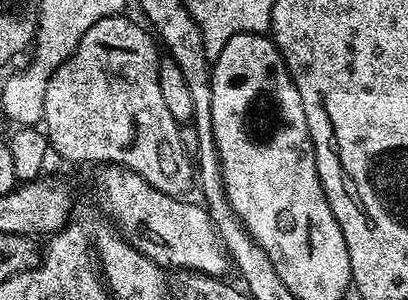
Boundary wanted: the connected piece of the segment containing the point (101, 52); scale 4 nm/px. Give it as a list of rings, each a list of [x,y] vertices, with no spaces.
[[[116,16],[101,19],[97,24],[93,24],[93,28],[89,28],[89,32],[85,32],[81,44],[75,49],[73,66],[91,74],[91,94],[85,95],[84,98],[79,94],[67,94],[62,77],[52,78],[51,89],[47,91],[45,100],[42,125],[45,127],[50,149],[54,153],[56,150],[65,161],[124,166],[127,170],[137,172],[141,180],[149,180],[149,184],[153,184],[157,192],[181,198],[188,193],[186,190],[190,186],[192,189],[193,186],[193,160],[181,148],[180,123],[173,120],[169,108],[165,105],[165,99],[161,97],[160,47],[156,39],[140,26],[130,22],[127,16]]]

